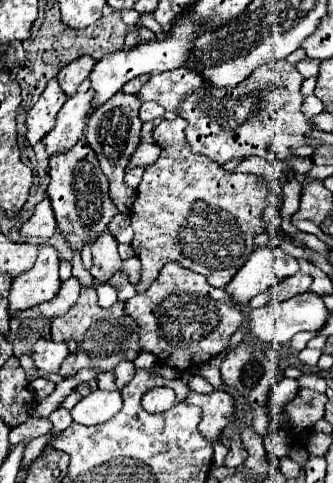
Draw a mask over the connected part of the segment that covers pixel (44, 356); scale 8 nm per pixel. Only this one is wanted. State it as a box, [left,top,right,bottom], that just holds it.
[33,339,67,373]

